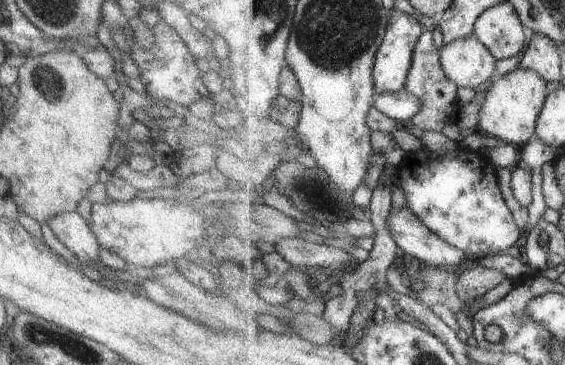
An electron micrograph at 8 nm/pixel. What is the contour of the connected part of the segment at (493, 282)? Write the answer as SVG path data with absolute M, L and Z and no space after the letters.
M469 264L467 270L464 270L460 275L457 296L465 304L471 304L488 291L495 289L507 278L507 274L502 271Z

